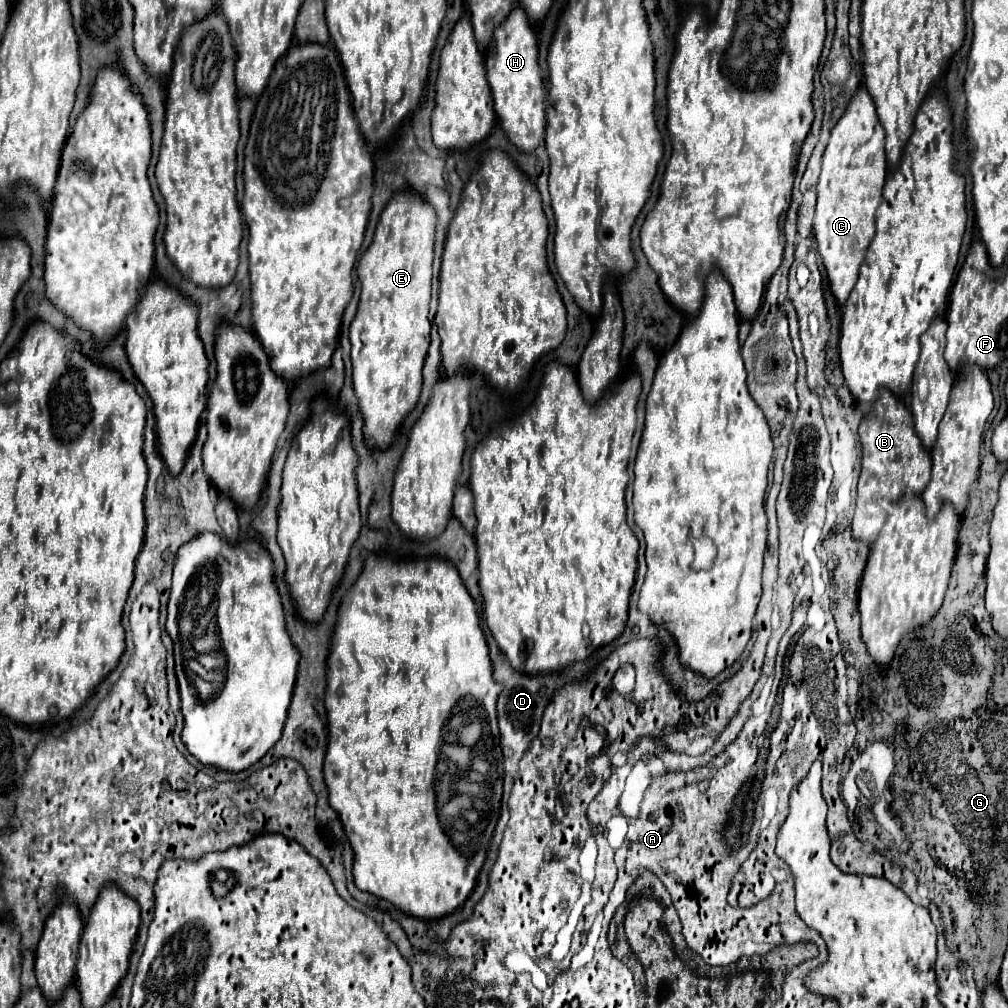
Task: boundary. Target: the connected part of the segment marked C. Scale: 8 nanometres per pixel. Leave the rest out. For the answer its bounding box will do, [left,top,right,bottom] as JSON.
[813,85,887,305]

